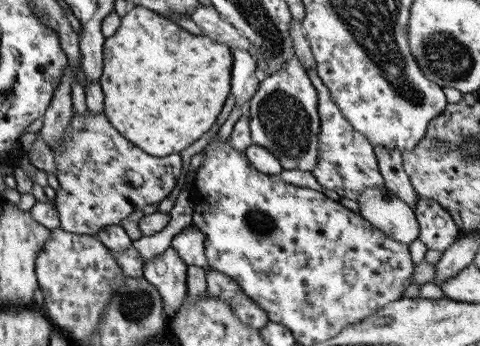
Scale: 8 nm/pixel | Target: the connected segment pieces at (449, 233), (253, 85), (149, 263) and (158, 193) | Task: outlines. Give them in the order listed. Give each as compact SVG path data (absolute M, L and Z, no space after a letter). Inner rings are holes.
M419 196L415 204L416 220L419 224L420 236L428 249L443 253L456 244L464 232L456 226L448 211L435 200Z
M236 48L231 50L233 66L231 72L231 92L236 99L236 106L242 106L244 115L250 110L250 100L258 90L259 82L256 78L257 60L250 53Z
M168 248L162 254L144 260L143 277L160 293L168 315L174 314L188 298L187 267L174 248Z
M88 111L85 116L78 116L74 113L71 120L63 145L50 146L56 165L55 175L60 184L53 200L60 227L66 232L95 236L108 225L118 225L134 210L158 204L176 188L184 169L180 153L150 156L124 139L104 114Z

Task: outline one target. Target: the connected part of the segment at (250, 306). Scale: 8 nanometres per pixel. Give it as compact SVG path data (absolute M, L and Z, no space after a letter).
M206 266L207 294L217 299L225 300L234 314L248 326L260 330L268 321L265 310L256 304L229 276Z

